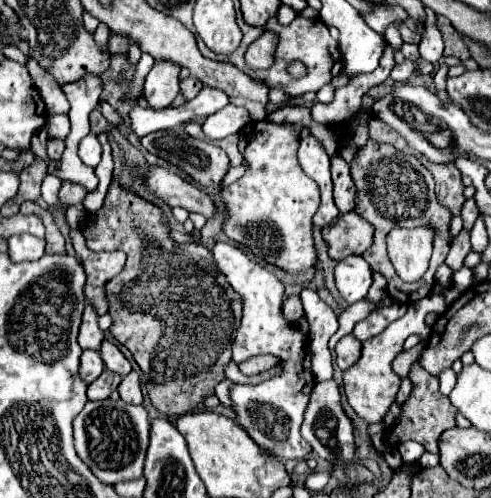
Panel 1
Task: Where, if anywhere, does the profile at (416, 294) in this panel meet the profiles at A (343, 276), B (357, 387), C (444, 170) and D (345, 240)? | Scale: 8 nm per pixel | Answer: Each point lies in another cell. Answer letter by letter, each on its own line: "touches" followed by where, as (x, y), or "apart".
A: touches (367, 262)
B: touches (420, 299)
C: touches (435, 187)
D: touches (368, 223)

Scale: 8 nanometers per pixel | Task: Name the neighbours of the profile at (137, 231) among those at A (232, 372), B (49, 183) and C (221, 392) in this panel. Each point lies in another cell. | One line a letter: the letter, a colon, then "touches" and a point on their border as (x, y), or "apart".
A: touches (224, 369)
B: apart
C: touches (216, 384)

